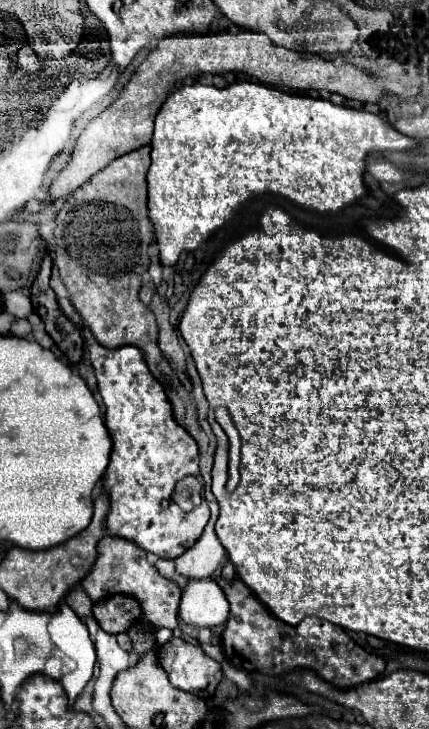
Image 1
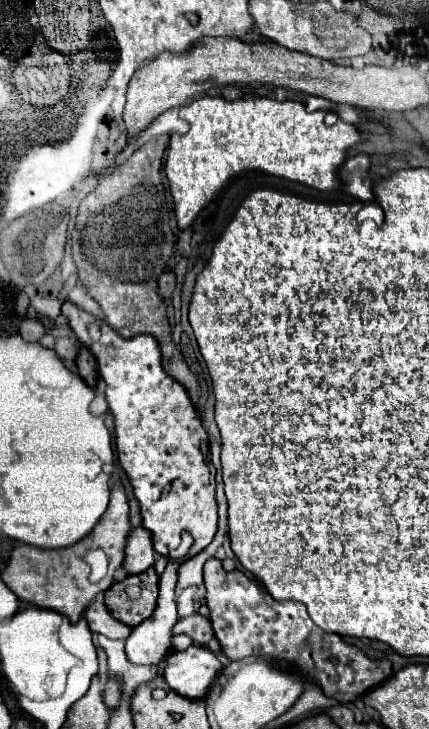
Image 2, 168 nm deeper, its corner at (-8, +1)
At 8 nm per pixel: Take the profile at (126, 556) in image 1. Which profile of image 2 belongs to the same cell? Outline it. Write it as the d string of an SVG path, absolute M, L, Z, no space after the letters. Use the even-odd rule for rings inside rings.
M144 527L132 529L128 535L124 553L126 557L124 557L122 567L128 575L138 575L146 571L148 567L152 567L154 565L154 547L152 547L150 533Z

